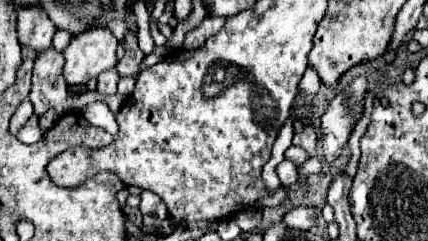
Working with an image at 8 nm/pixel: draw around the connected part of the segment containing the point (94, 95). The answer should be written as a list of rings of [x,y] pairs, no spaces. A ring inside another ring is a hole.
[[[52,47],[52,51],[36,57],[36,61],[34,61],[34,73],[32,73],[32,91],[30,91],[30,101],[34,105],[34,113],[36,115],[42,115],[42,113],[46,113],[50,109],[54,109],[58,115],[78,113],[78,111],[82,111],[84,105],[95,101],[106,102],[110,110],[116,114],[120,110],[120,107],[124,105],[126,98],[122,97],[119,93],[110,96],[102,95],[98,91],[72,93],[70,87],[68,87],[68,83],[66,83],[66,79],[64,79],[64,75],[62,75],[62,63],[64,63],[64,57],[54,47]]]

